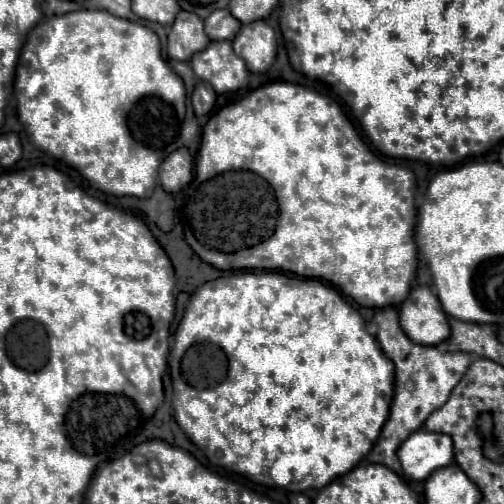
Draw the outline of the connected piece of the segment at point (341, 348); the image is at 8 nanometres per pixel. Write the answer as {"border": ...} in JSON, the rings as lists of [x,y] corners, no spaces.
{"border":[[[240,271],[228,277],[218,277],[214,281],[208,281],[202,285],[202,291],[198,289],[192,295],[192,301],[176,329],[174,339],[176,341],[172,351],[176,351],[174,355],[180,357],[178,375],[182,379],[176,385],[176,399],[172,401],[176,423],[188,435],[188,439],[204,451],[204,455],[212,465],[226,467],[240,475],[256,477],[260,483],[284,487],[288,491],[322,489],[338,475],[344,475],[358,465],[358,461],[372,449],[388,417],[388,409],[394,395],[392,361],[384,357],[378,341],[366,331],[362,315],[350,303],[346,303],[334,287],[322,283],[320,279],[304,279],[296,275],[284,275],[278,271],[258,271],[258,273]]]}

